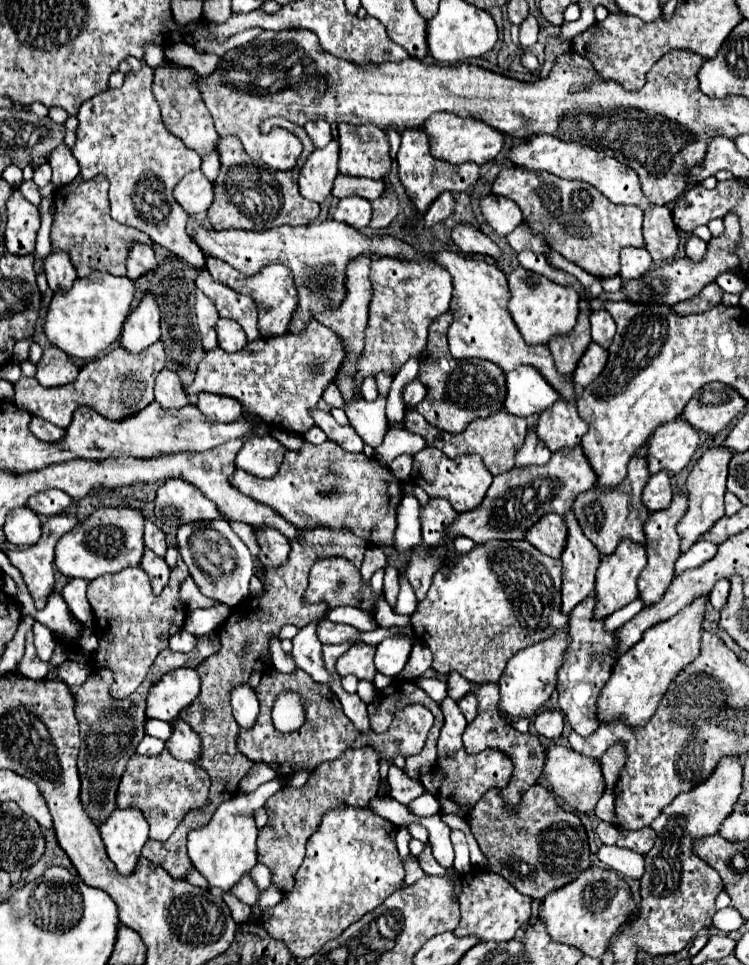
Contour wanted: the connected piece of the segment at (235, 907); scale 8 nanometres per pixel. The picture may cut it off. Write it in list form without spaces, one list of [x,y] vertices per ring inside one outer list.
[[[228,892],[228,894],[224,894],[224,902],[228,904],[228,908],[230,908],[232,918],[234,918],[234,922],[236,922],[236,924],[240,924],[240,922],[244,922],[244,920],[248,920],[248,918],[250,918],[250,906],[242,904],[240,900],[236,900],[230,892]]]

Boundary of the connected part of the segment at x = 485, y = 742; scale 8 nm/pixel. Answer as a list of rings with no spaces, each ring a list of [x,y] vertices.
[[[486,682],[486,684],[476,684],[474,688],[474,696],[478,698],[478,714],[476,718],[466,726],[464,730],[464,746],[468,748],[468,752],[480,752],[486,748],[494,748],[504,752],[506,756],[512,758],[514,762],[514,772],[512,772],[512,780],[510,784],[504,788],[502,796],[506,800],[506,804],[516,806],[520,800],[520,794],[530,788],[532,784],[536,784],[538,776],[542,774],[542,762],[544,762],[544,754],[542,754],[542,744],[538,740],[538,736],[532,734],[520,734],[514,726],[504,724],[504,720],[500,720],[500,712],[496,712],[496,704],[498,704],[498,684],[494,682]]]

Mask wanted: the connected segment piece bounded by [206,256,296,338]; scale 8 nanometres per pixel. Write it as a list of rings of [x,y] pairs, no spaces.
[[[208,258],[206,268],[212,274],[214,280],[226,284],[228,288],[236,290],[238,294],[246,294],[256,302],[258,308],[258,328],[264,338],[268,336],[280,336],[284,334],[284,324],[288,324],[288,316],[292,316],[292,308],[296,308],[296,290],[292,284],[292,274],[282,264],[272,264],[258,272],[256,276],[240,276],[230,264],[218,258]]]

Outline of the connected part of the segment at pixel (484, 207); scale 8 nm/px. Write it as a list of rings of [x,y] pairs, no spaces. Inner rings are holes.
[[[487,194],[480,196],[480,210],[486,218],[486,222],[500,234],[506,236],[512,228],[516,228],[522,222],[522,214],[516,206],[516,202],[502,196]]]

